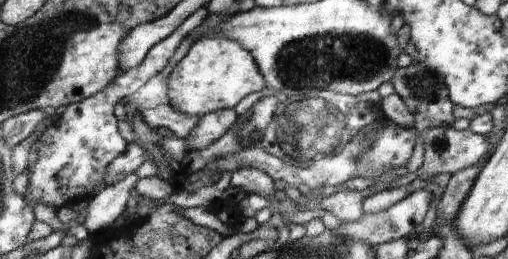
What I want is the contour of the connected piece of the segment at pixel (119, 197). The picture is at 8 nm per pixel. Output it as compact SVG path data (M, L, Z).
M132 172L124 180L100 189L94 196L94 200L90 201L90 206L87 206L88 214L82 223L86 230L96 232L108 226L113 228L113 222L126 210L126 204L130 200L130 190L138 180L136 172Z

